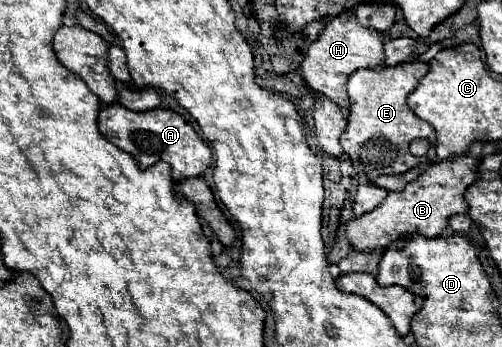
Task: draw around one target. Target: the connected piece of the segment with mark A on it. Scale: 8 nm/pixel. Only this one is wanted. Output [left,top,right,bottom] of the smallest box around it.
[99,102,213,182]

